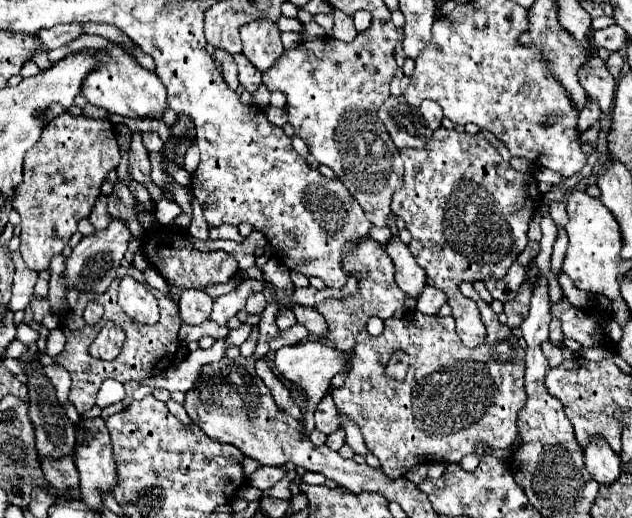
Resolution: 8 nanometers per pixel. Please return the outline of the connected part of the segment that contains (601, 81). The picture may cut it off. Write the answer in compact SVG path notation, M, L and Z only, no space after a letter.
M592 57L588 59L580 71L578 71L578 79L580 79L580 85L582 89L598 99L600 103L600 109L602 113L610 113L610 105L614 101L614 89L616 89L616 79L610 75L610 71L606 69L604 61L598 59L598 57Z

